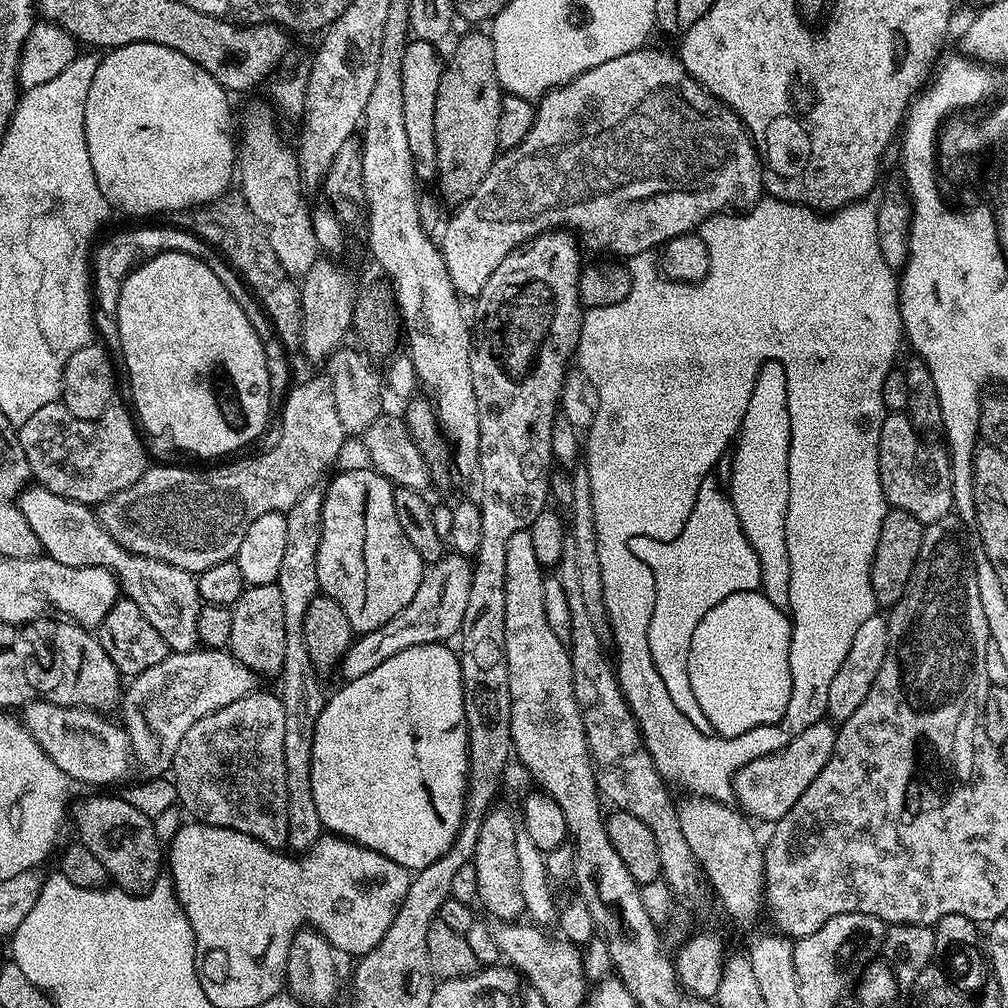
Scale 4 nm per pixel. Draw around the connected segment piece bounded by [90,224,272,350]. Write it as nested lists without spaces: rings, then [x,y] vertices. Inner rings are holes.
[[[168,224],[165,228],[124,228],[121,232],[106,237],[99,244],[100,241],[95,245],[94,255],[90,260],[90,284],[94,289],[94,304],[99,312],[94,320],[94,328],[97,333],[105,332],[102,340],[109,349],[116,350],[120,346],[120,335],[116,332],[116,307],[124,277],[130,275],[139,264],[143,264],[151,256],[157,256],[163,252],[190,254],[202,263],[210,265],[214,274],[218,274],[218,278],[222,278],[226,290],[230,290],[230,294],[234,294],[234,298],[240,303],[242,310],[246,310],[246,318],[250,318],[250,326],[254,326],[254,330],[261,334],[272,332],[272,323],[269,322],[268,316],[264,313],[264,308],[260,305],[259,300],[252,295],[248,285],[240,279],[236,269],[227,260],[221,258],[212,245],[188,231],[187,227],[175,228],[174,225]]]

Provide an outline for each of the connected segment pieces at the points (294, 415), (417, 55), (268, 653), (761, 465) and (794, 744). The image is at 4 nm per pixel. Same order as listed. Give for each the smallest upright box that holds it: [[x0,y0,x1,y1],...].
[[98,374,346,574],[401,39,441,181],[227,584,286,678],[726,360,792,609],[732,719,837,822]]

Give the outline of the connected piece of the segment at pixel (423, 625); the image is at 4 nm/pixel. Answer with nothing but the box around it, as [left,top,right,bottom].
[338,554,473,682]

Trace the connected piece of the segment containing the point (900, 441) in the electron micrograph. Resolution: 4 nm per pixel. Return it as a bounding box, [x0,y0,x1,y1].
[878,412,953,526]

